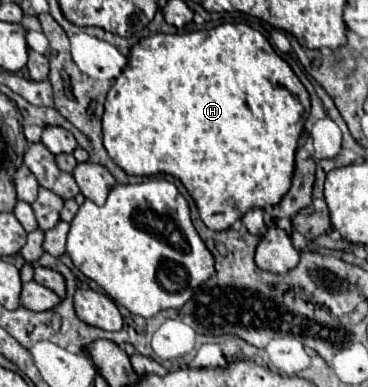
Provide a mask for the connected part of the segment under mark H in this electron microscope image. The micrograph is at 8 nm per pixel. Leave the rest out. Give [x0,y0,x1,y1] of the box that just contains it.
[102,23,304,231]

